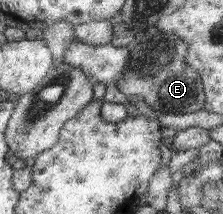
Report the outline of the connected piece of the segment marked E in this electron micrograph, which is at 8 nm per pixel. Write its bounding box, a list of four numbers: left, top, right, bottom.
[115,33,207,114]

